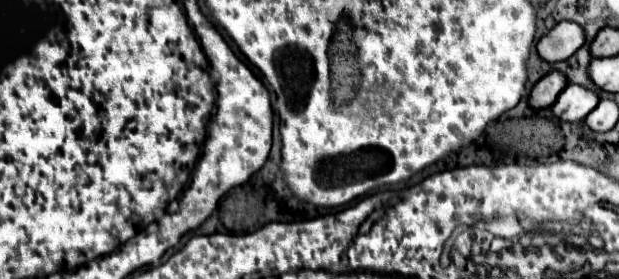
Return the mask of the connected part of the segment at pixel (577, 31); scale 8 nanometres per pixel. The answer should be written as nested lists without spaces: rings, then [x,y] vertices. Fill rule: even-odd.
[[[560,21],[548,35],[538,41],[538,53],[544,61],[564,61],[574,55],[586,41],[584,29],[574,21]]]

